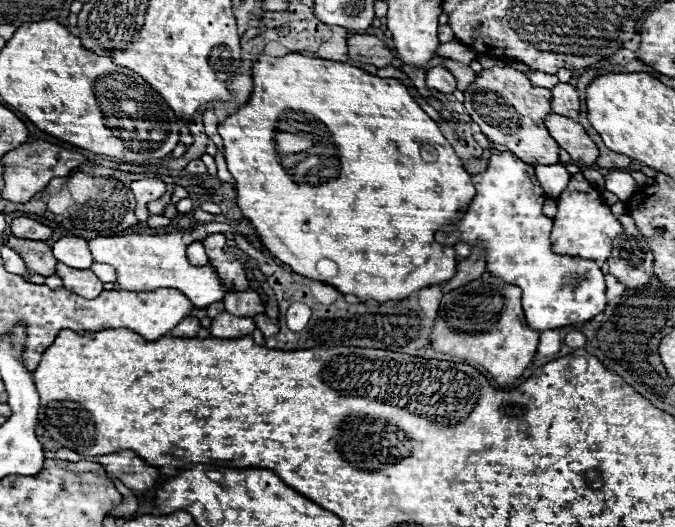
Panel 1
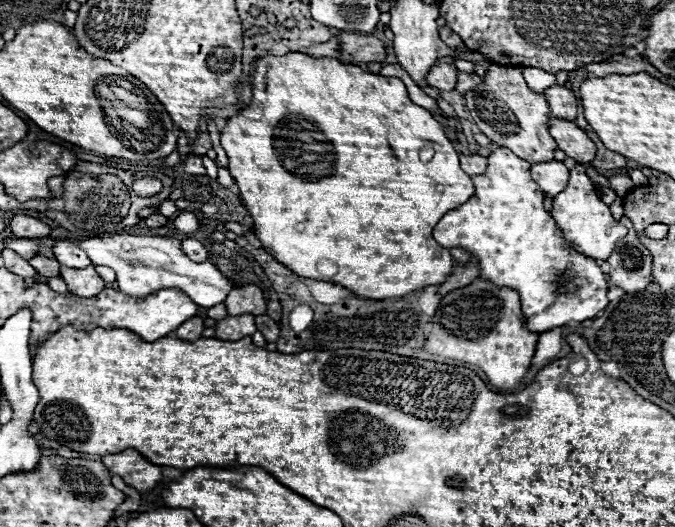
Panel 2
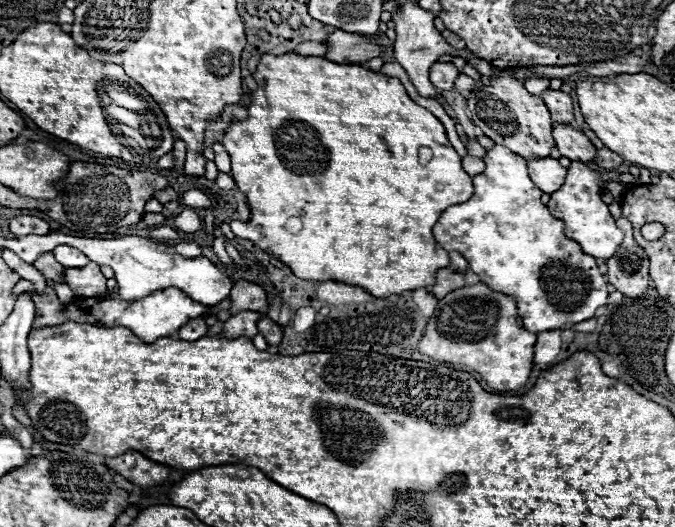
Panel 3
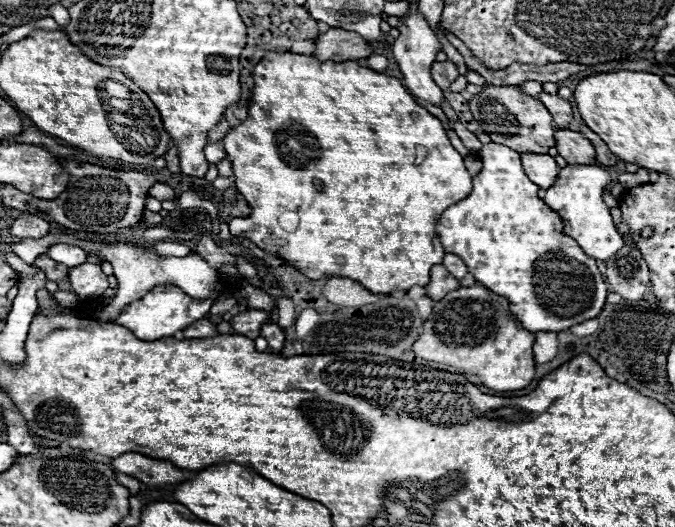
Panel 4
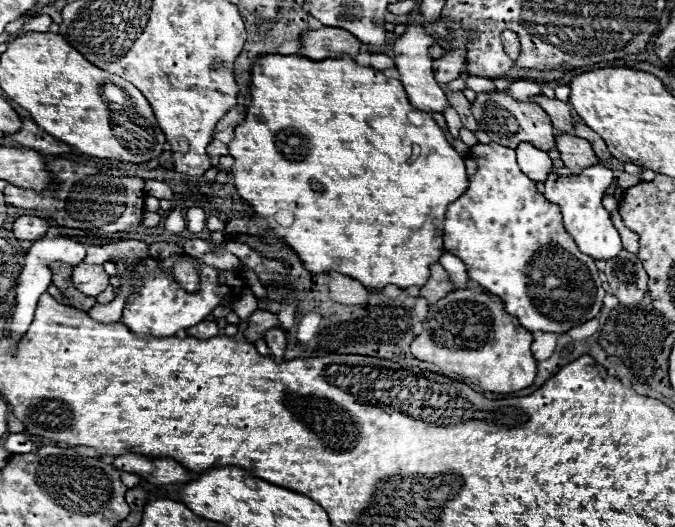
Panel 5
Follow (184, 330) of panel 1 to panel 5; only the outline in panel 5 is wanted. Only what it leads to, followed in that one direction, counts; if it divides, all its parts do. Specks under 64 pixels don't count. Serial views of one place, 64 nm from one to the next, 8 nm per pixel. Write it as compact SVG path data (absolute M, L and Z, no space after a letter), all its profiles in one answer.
M202 320L200 324L192 326L186 330L188 336L196 336L196 338L212 338L212 336L218 336L218 326L216 322L210 322L210 320Z

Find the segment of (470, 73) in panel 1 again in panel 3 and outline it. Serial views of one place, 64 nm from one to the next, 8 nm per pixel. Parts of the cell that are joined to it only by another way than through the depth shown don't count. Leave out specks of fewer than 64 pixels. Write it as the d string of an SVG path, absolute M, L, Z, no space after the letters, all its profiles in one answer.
M460 74L458 78L456 78L456 84L454 84L454 92L470 92L470 90L476 90L476 88L482 88L484 84L482 82L476 82L476 80L472 80L472 78L468 78L466 74Z

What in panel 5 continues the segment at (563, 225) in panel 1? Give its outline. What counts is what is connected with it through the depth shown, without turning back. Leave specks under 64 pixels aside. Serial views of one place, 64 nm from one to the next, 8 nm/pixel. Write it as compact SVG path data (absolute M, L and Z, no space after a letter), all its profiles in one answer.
M600 164L590 166L578 174L568 174L568 176L550 174L546 180L546 190L544 190L546 200L560 206L566 232L576 240L580 252L592 256L594 260L610 260L622 252L620 234L614 228L610 214L602 206L602 198L606 196L606 190L612 184L612 180L614 180L612 170Z

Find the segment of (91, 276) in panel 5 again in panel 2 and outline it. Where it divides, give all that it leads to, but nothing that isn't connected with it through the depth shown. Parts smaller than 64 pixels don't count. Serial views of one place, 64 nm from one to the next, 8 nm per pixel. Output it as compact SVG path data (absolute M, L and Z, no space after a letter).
M60 266L60 278L66 282L72 294L82 298L94 298L104 290L104 280L96 274L94 266L82 270Z

